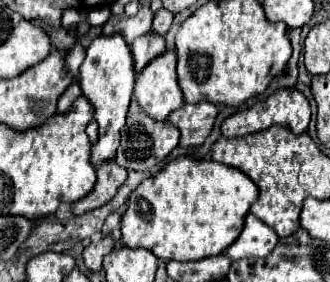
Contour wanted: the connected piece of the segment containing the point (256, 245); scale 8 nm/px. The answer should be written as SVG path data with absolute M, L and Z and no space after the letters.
M249 213L245 217L245 225L243 225L241 235L227 247L225 255L231 261L241 261L247 257L265 259L273 253L277 243L279 243L277 233L269 225L263 225L261 221L257 221L257 217L253 217Z

